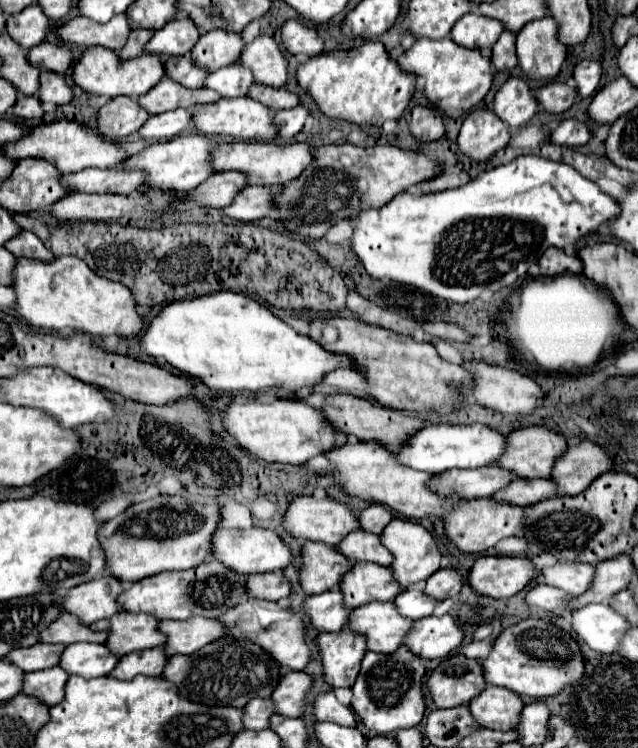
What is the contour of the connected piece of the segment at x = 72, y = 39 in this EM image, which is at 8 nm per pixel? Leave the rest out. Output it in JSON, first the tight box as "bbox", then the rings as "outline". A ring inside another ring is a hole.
{"bbox":[56,15,130,51],"outline":[[[114,15],[108,23],[96,23],[88,17],[74,17],[68,23],[64,23],[60,29],[56,29],[56,35],[64,43],[74,45],[102,45],[114,51],[120,51],[126,45],[126,39],[130,35],[130,23],[128,17]]]}

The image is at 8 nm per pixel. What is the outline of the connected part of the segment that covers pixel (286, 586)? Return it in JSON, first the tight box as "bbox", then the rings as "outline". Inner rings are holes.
{"bbox":[246,571,292,601],"outline":[[[282,571],[262,573],[262,575],[246,575],[246,587],[250,587],[250,595],[266,601],[280,601],[286,599],[292,591],[290,581],[284,577]]]}

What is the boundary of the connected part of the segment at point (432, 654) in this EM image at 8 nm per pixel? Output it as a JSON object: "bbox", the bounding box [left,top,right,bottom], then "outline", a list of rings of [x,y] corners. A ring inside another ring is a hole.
{"bbox":[404,615,466,659],"outline":[[[430,615],[414,621],[414,627],[404,643],[422,659],[444,659],[448,653],[462,647],[464,637],[466,633],[462,623],[452,615]]]}

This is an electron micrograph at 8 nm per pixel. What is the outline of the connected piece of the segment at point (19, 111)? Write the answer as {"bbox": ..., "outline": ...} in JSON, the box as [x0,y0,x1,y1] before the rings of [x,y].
{"bbox":[14,95,44,119],"outline":[[[22,95],[14,105],[14,113],[16,117],[22,117],[22,119],[42,119],[44,117],[42,103],[34,95]]]}

